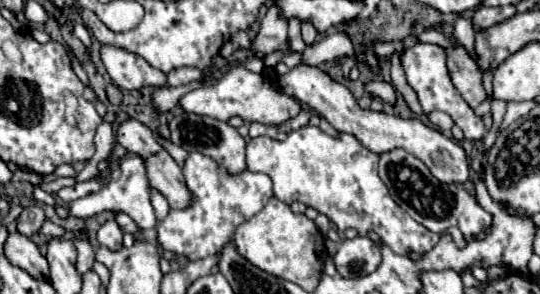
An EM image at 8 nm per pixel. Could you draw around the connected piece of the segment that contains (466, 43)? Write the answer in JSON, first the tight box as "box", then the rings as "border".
{"box":[453,17,479,59],"border":[[[459,17],[457,21],[453,21],[453,37],[459,45],[465,47],[465,51],[469,53],[471,59],[479,59],[477,53],[475,53],[475,31],[473,31],[473,25],[471,25],[471,19],[465,19],[465,17]]]}

